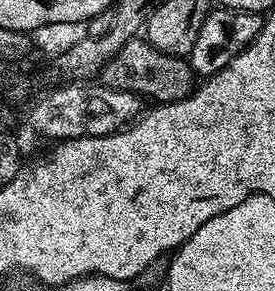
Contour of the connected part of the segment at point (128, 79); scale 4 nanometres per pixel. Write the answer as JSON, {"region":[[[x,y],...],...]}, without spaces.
{"region":[[[142,37],[128,41],[128,45],[104,65],[100,79],[105,86],[117,91],[131,91],[146,101],[154,99],[150,101],[155,104],[186,99],[196,86],[195,73],[185,58],[164,53]]]}

